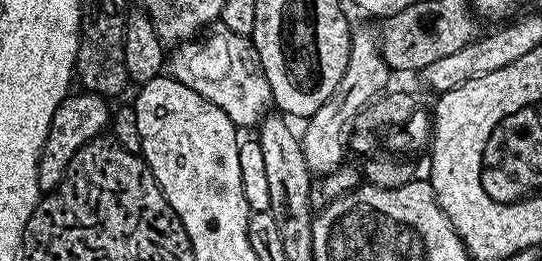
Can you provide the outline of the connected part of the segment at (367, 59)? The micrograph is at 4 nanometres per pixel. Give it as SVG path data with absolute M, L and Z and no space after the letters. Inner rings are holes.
M355 27L350 34L350 53L344 78L340 78L328 102L324 102L324 106L320 106L320 110L316 110L316 114L312 114L305 121L306 133L303 131L300 136L304 158L311 173L331 172L333 168L339 168L344 163L345 156L342 155L346 148L342 145L342 135L345 134L346 127L349 124L351 127L352 121L367 104L387 91L386 83L390 76L392 77L392 69L386 65L382 51L378 48L375 29Z

